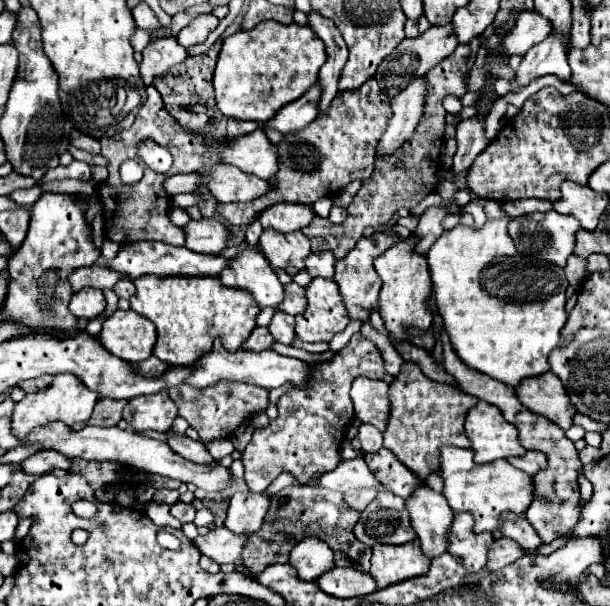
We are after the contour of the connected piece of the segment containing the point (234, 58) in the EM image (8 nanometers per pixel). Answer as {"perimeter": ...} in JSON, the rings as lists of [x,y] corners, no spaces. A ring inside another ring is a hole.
{"perimeter":[[[266,20],[252,30],[238,30],[224,38],[214,70],[214,92],[218,110],[234,120],[266,122],[282,106],[304,96],[326,62],[326,46],[310,26],[280,24]]]}

